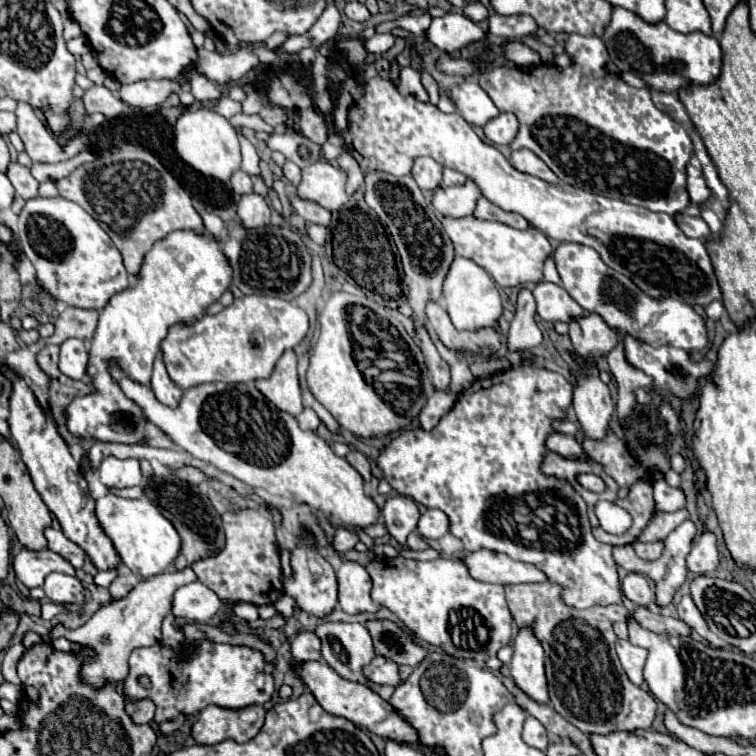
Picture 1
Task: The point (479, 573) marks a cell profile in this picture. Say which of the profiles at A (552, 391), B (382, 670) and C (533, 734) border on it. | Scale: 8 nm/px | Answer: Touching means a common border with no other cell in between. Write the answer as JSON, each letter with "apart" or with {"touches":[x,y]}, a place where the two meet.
{"A":{"touches":[512,559]},"B":"apart","C":"apart"}

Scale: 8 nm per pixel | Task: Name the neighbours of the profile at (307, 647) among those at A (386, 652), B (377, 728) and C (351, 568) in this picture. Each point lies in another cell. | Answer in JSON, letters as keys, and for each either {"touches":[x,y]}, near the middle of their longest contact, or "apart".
{"A":"apart","B":{"touches":[307,661]},"C":"apart"}

